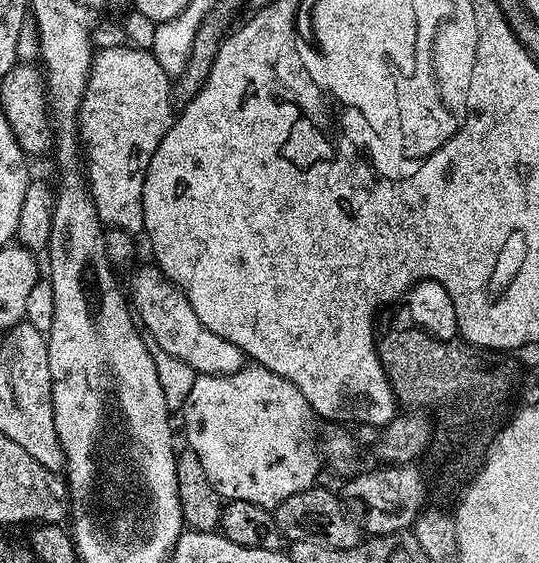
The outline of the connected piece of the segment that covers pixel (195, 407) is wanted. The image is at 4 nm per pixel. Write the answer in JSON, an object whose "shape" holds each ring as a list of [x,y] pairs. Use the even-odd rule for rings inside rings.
{"shape":[[[244,365],[240,371],[232,375],[196,374],[193,389],[189,389],[189,397],[181,412],[183,431],[187,434],[186,446],[195,454],[197,461],[201,461],[201,469],[205,471],[205,477],[209,477],[209,485],[213,485],[213,489],[217,489],[219,498],[224,501],[232,499],[249,501],[268,509],[281,505],[281,501],[285,501],[285,497],[293,497],[293,493],[301,493],[305,489],[316,486],[315,455],[307,448],[307,415],[309,416],[309,408],[305,397],[297,389],[297,385],[293,385],[285,377],[258,365]]]}

